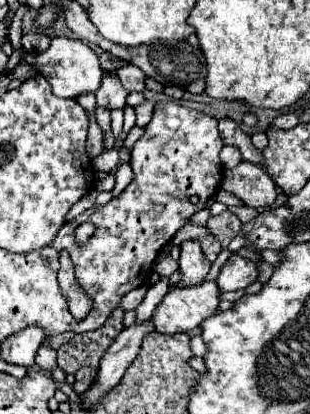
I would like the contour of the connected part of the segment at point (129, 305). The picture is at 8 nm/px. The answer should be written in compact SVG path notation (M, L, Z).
M141 286L141 288L135 288L135 290L127 292L127 296L121 300L121 308L123 308L125 312L127 312L127 310L135 310L135 308L139 306L139 302L143 300L145 292L147 292L147 288L145 288L145 286Z

